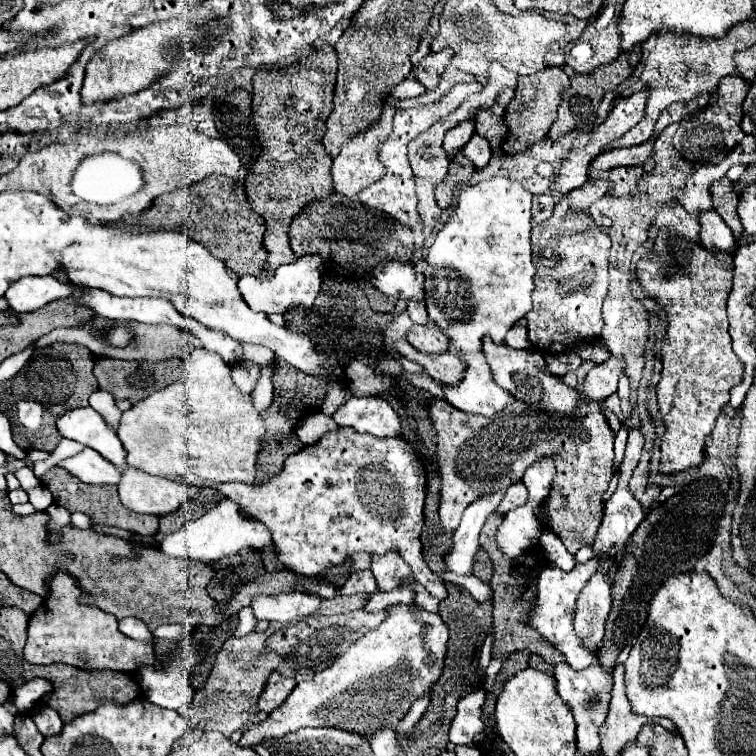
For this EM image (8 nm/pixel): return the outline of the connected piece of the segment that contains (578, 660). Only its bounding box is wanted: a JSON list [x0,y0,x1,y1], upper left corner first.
[526,559,598,671]

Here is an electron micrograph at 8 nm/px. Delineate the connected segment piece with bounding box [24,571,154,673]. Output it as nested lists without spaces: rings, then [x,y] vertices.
[[[66,571],[54,573],[50,579],[50,591],[52,595],[44,599],[46,603],[42,603],[28,621],[28,638],[24,647],[27,661],[34,665],[66,663],[84,671],[110,669],[122,673],[134,671],[138,663],[154,661],[152,643],[128,639],[118,631],[118,619],[114,615],[80,603],[82,589],[72,575]]]

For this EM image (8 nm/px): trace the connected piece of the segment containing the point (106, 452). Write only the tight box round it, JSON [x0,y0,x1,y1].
[56,407,124,467]

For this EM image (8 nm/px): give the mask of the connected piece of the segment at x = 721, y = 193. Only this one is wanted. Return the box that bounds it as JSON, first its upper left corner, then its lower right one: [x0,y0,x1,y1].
[710,177,742,247]

